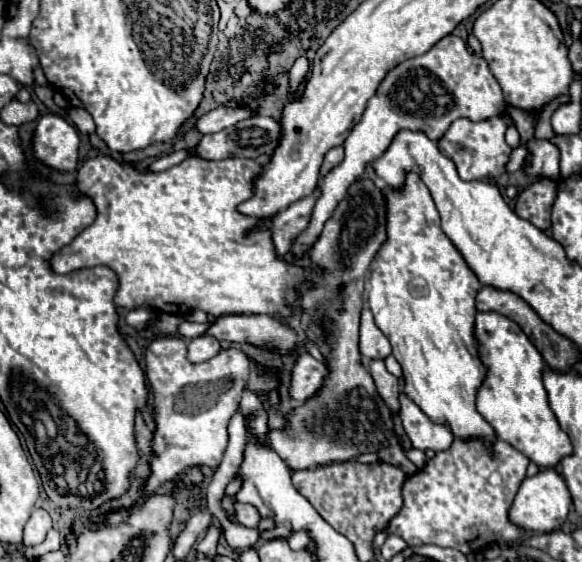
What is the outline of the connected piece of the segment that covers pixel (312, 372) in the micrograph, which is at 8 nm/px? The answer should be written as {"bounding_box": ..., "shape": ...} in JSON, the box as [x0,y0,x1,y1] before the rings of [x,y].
{"bounding_box":[288,351,326,403],"shape":[[[306,351],[298,353],[292,367],[288,395],[300,403],[306,401],[306,397],[312,397],[318,391],[318,385],[322,385],[324,375],[326,375],[326,367],[320,361],[316,361]]]}

